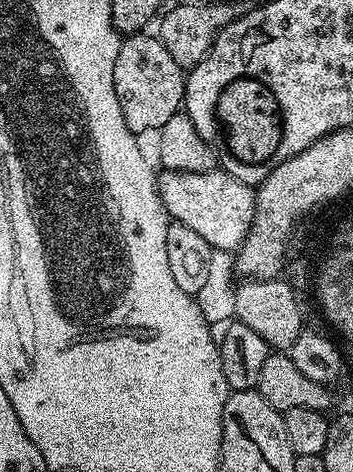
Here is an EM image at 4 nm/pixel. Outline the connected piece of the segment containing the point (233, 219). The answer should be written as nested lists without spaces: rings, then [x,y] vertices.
[[[224,170],[211,172],[171,172],[160,173],[157,189],[166,212],[176,223],[191,226],[195,234],[207,238],[215,250],[221,248],[232,253],[240,248],[249,227],[253,224],[253,212],[257,209],[255,192],[252,187],[239,182]]]

